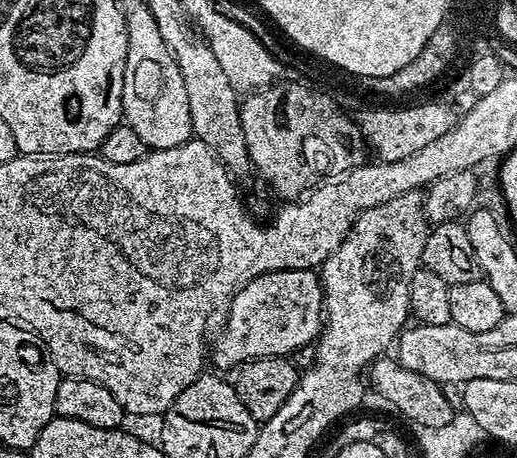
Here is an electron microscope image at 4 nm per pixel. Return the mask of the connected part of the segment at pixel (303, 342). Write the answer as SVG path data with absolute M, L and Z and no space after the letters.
M318 271L267 272L234 294L224 314L225 327L211 342L211 362L218 366L218 371L232 371L253 358L279 358L292 355L292 350L312 347L321 336L325 316L325 299Z

